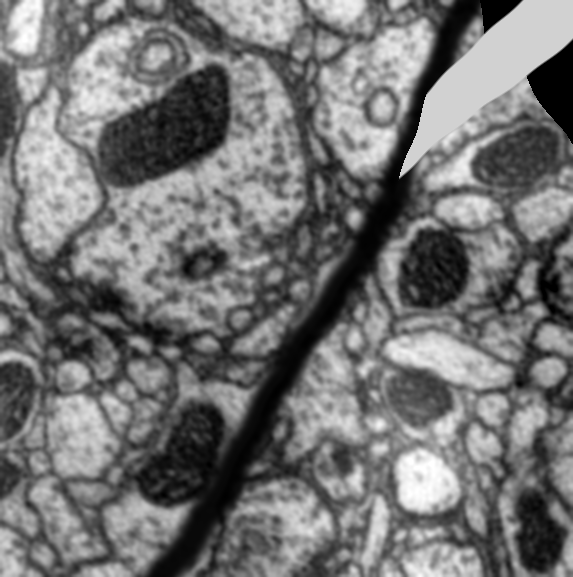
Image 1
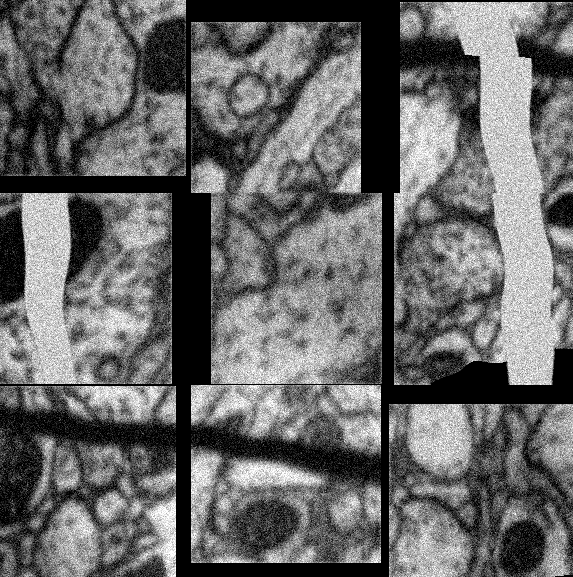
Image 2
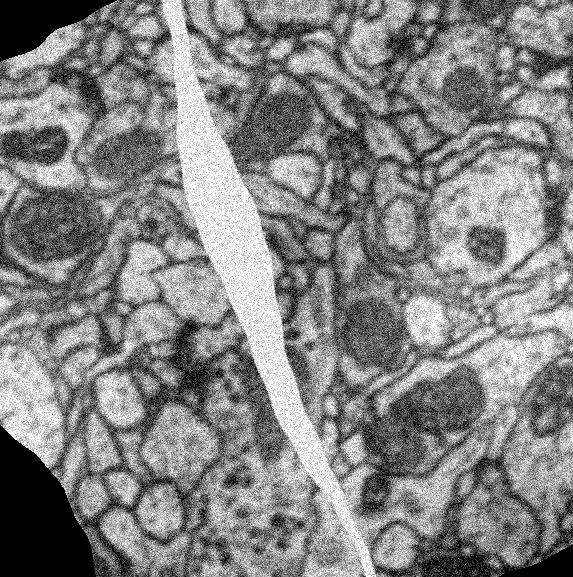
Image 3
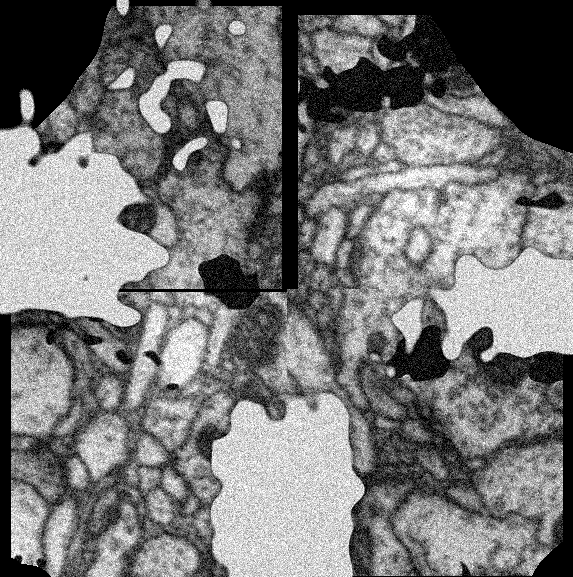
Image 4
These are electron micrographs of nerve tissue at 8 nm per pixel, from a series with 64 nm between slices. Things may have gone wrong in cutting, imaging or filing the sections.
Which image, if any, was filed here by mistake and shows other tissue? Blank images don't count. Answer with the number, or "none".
3

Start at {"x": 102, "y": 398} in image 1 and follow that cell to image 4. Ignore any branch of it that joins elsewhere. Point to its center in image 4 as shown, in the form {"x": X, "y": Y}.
{"x": 367, "y": 138}

